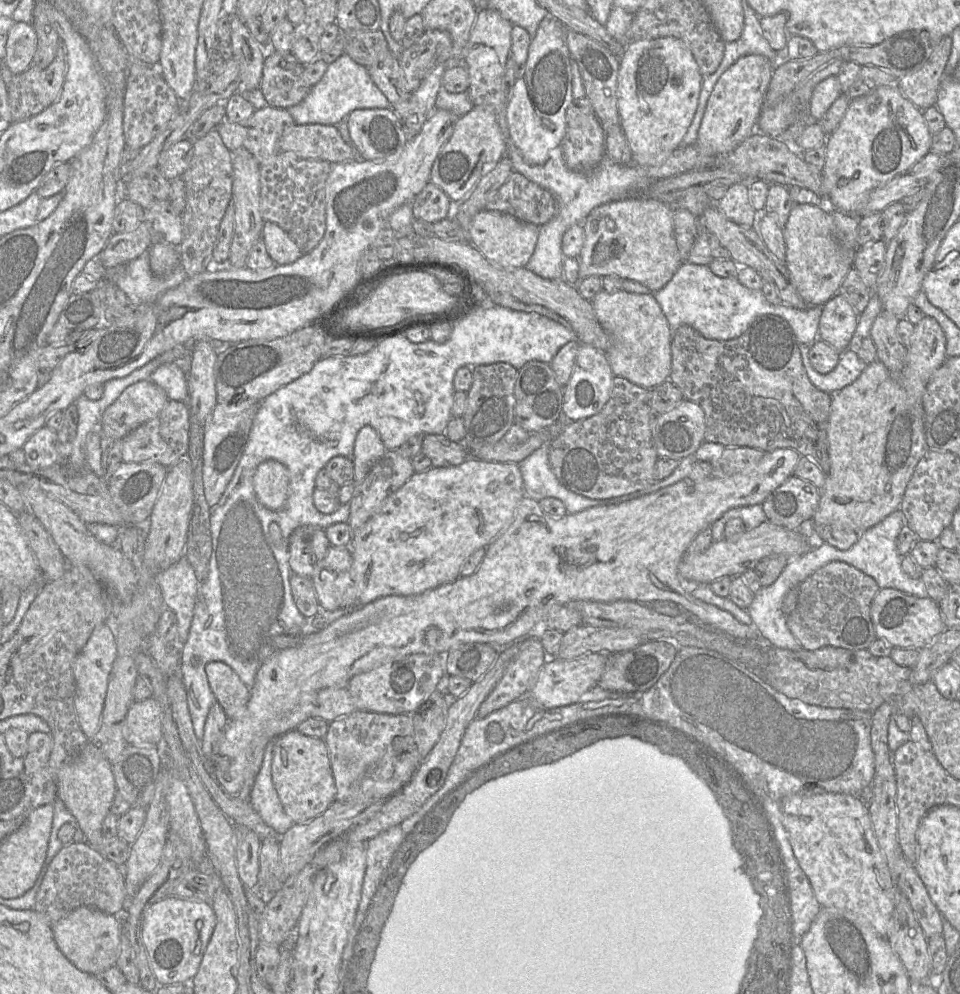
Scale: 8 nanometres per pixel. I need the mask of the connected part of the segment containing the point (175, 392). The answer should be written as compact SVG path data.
M176 363L159 366L151 375L156 385L164 390L169 400L186 402L188 400L188 383L186 374Z

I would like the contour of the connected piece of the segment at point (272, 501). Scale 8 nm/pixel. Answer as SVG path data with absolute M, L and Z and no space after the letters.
M277 460L260 463L253 477L253 488L257 500L265 508L277 511L284 507L289 495L290 477L288 469Z

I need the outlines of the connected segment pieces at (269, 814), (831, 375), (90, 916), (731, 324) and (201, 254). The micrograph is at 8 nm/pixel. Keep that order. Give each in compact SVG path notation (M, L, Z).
M276 739L270 741L265 748L263 762L250 793L250 803L263 821L282 836L294 822L284 811L272 781L271 767L275 741Z
M798 344L802 363L811 383L819 390L828 394L836 393L854 382L866 368L856 352L846 349L839 356L836 367L827 374L820 374L811 365L809 360L810 344Z
M80 906L52 926L59 950L79 970L96 975L116 964L120 953L122 915L114 915L95 907Z
M700 224L688 261L680 265L663 288L652 292L668 321L672 338L681 325L689 325L707 339L731 340L741 336L758 316L780 315L782 317L776 312L786 311L785 304L771 304L761 290L749 289L737 278L716 276L708 266L713 259L709 232Z
M217 129L192 141L192 160L188 169L180 176L186 188L186 207L182 214L183 238L178 249L180 264L187 277L207 271L213 258L220 223L232 199L234 180L232 152L223 143Z

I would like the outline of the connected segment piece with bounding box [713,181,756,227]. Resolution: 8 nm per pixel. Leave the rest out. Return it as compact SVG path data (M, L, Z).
M743 181L731 185L723 198L713 203L728 219L743 227L752 227L756 214L749 201L748 183Z

